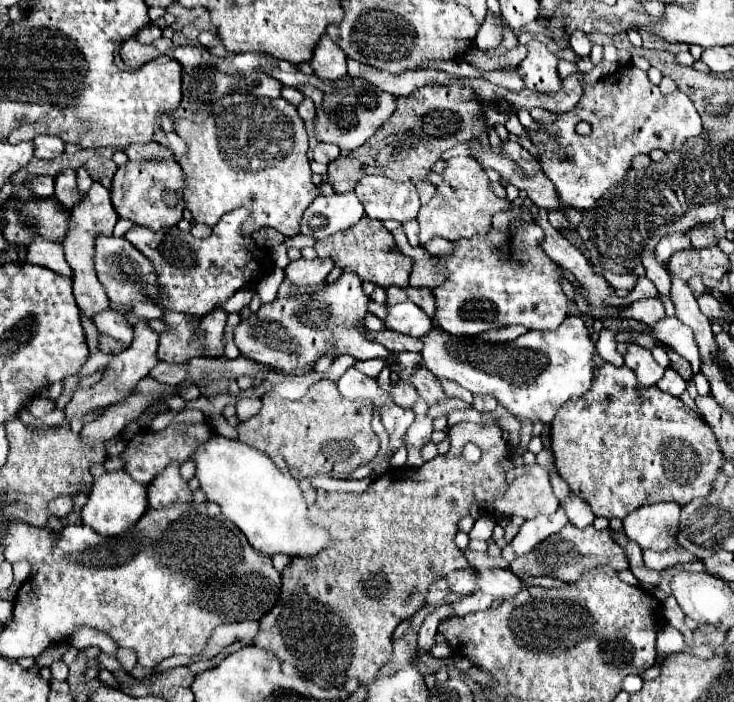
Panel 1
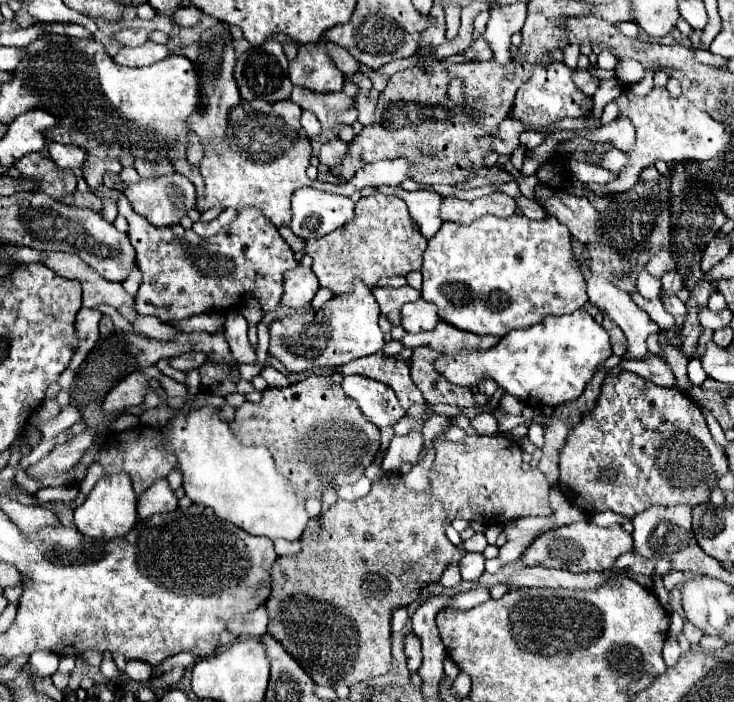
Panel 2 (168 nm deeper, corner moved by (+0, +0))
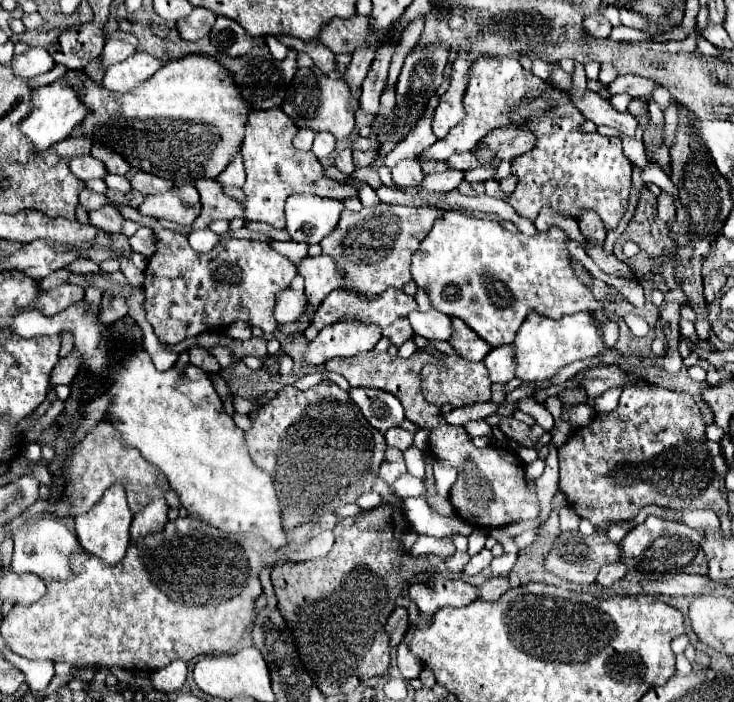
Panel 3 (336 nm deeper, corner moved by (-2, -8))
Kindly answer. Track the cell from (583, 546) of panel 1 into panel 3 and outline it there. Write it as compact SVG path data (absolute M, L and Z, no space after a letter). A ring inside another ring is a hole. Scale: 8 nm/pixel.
M603 530L593 532L591 536L583 536L581 532L563 532L561 536L557 536L551 550L547 552L547 556L543 560L543 566L545 566L547 572L553 572L563 580L589 586L589 584L595 582L601 566L611 564L611 562L619 562L619 560L621 560L619 544L611 542L607 538L607 532L603 532Z

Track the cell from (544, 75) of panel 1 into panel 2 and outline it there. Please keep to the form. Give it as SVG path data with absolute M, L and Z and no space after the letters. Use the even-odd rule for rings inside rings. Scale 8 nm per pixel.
M551 62L545 66L537 66L533 72L533 78L521 86L521 90L515 96L515 104L511 110L511 118L523 122L525 128L547 128L565 116L579 118L587 116L585 104L591 104L591 96L583 94L575 82L573 82L573 70L567 68L563 62Z

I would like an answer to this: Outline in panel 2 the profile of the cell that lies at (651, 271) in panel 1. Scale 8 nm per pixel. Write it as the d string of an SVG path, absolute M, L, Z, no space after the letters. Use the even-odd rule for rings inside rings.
M673 296L673 298L663 298L663 306L665 306L665 310L667 310L669 314L673 314L673 316L677 316L677 318L685 318L685 316L687 316L687 308L685 308L685 304L683 304L677 296Z

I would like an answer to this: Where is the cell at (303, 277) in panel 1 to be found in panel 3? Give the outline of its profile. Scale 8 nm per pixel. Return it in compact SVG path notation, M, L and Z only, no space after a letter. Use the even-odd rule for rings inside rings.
M285 288L277 294L277 304L275 304L275 320L279 324L287 324L287 322L295 322L301 318L303 310L305 310L307 298L303 290L293 290L293 288Z

